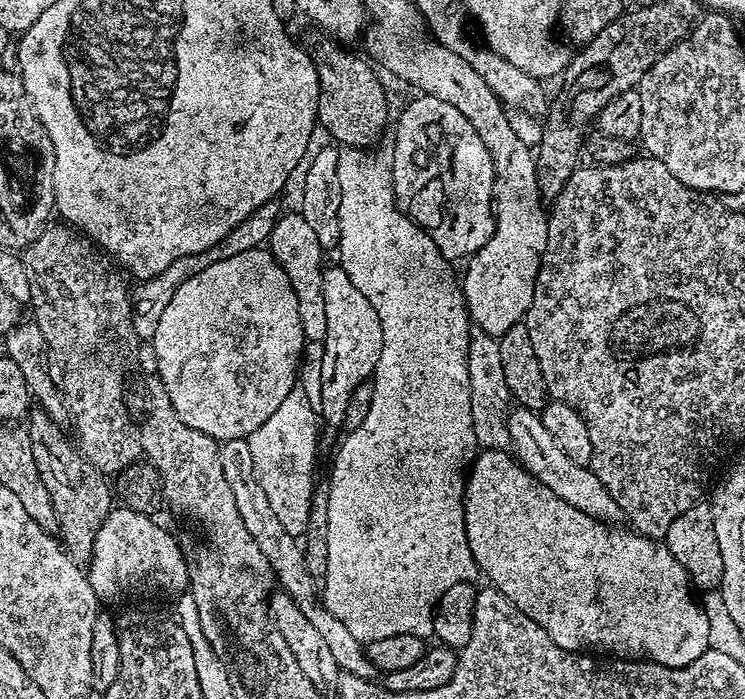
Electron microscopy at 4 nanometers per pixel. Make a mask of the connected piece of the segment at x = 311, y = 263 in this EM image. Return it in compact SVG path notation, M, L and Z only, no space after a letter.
M292 210L276 220L272 233L268 236L267 251L282 266L286 278L290 278L290 286L294 286L294 298L298 298L298 318L302 321L305 341L323 341L326 334L326 298L322 298L322 249L310 222Z

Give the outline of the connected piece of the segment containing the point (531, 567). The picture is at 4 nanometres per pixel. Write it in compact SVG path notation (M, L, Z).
M484 450L473 459L464 482L464 525L466 526L466 538L470 546L470 554L474 554L474 562L481 573L488 575L487 583L498 589L526 618L538 622L546 634L550 634L553 642L568 652L583 653L585 650L595 650L600 654L623 654L628 658L639 658L641 660L653 660L656 664L681 668L690 666L694 658L702 658L702 654L709 649L710 624L706 622L706 614L699 603L692 601L693 589L688 583L686 570L678 566L678 558L670 554L670 550L663 543L655 539L641 536L635 530L627 527L609 526L605 521L595 520L590 514L570 506L570 502L564 502L542 482L538 482L525 470L507 451Z

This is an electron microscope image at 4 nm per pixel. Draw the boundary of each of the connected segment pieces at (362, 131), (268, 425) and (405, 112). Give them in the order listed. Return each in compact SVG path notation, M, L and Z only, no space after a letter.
M311 31L305 34L304 40L302 39L302 47L318 70L320 93L316 118L319 127L324 127L337 140L337 145L369 149L377 143L375 140L384 127L387 124L389 127L390 124L384 84L376 77L377 69L363 55L355 56L351 47L332 39L328 33Z
M297 386L286 394L286 399L254 434L248 436L250 455L254 458L254 474L258 478L258 486L273 508L278 522L282 522L282 530L297 538L303 537L307 526L307 507L296 508L296 484L313 483L312 467L316 464L316 424L318 428L318 412L314 400L308 397L303 386Z
M423 94L415 97L400 112L400 117L395 117L394 128L396 124L396 141L390 144L392 154L392 181L394 182L394 194L396 195L396 203L400 205L400 210L405 212L416 225L422 228L429 238L434 242L434 246L438 246L438 250L450 262L463 261L470 258L478 250L482 250L482 246L486 246L486 242L490 242L490 238L496 229L496 217L494 215L494 205L492 202L492 187L494 186L494 166L492 159L488 153L488 148L482 142L482 138L478 138L478 130L474 130L474 126L470 126L470 122L466 118L466 114L462 114L462 110L458 110L458 106L450 106L450 102L442 102L442 98L434 98L433 96L425 96Z

